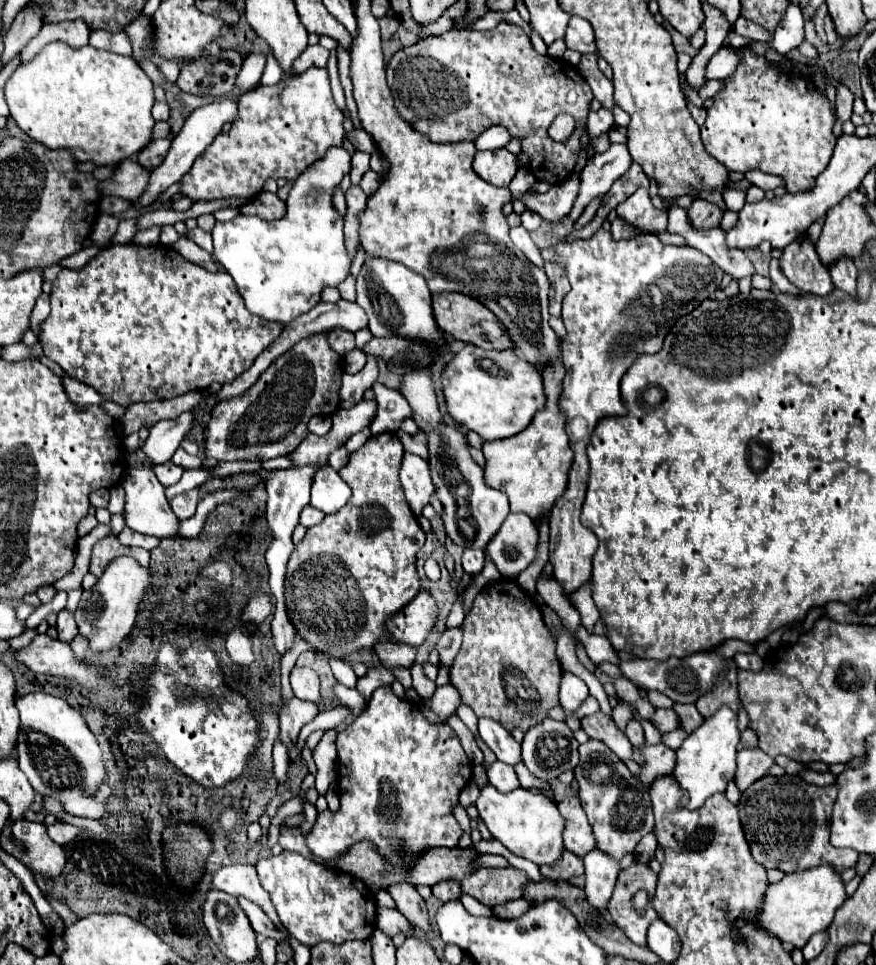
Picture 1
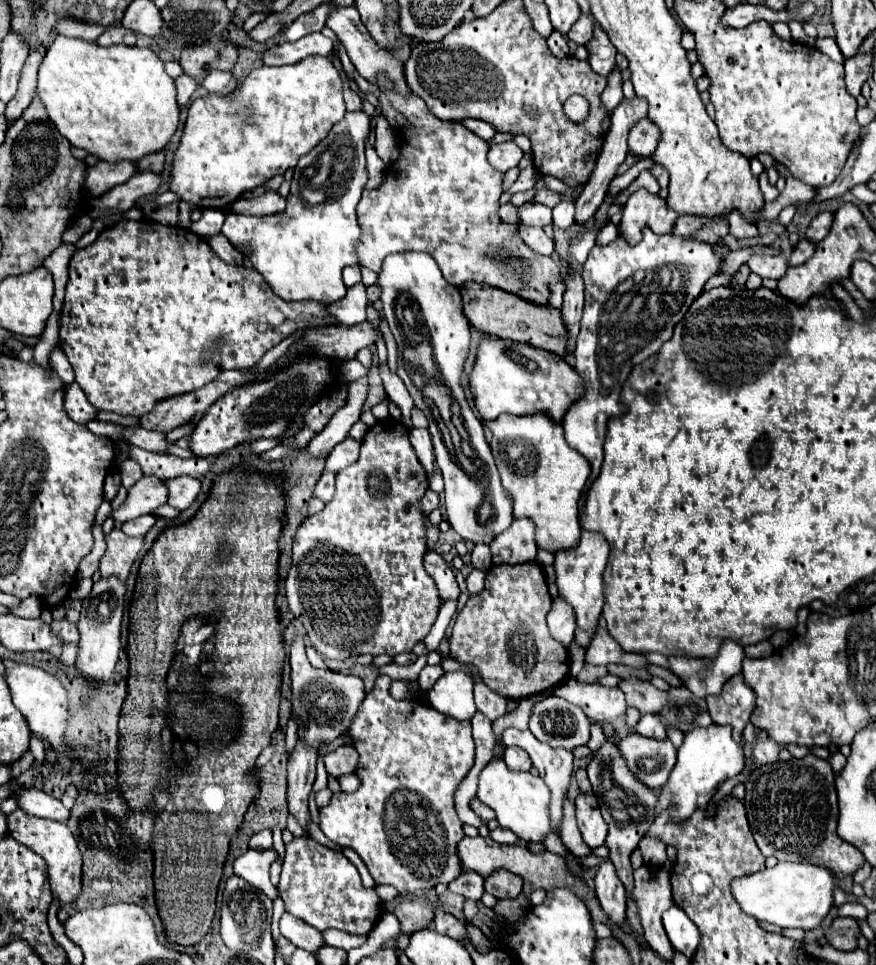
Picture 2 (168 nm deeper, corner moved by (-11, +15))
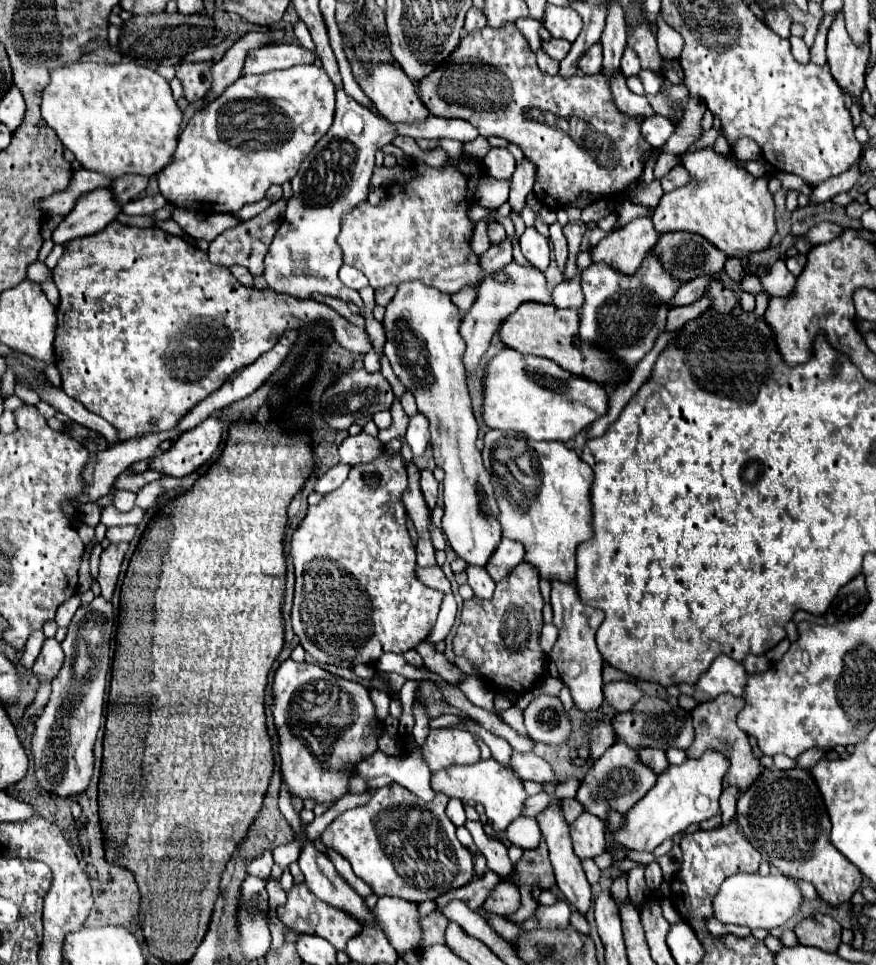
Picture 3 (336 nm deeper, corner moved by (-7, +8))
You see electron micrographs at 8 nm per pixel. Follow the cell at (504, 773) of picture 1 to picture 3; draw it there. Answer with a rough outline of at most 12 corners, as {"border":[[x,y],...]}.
{"border":[[512,753],[520,779],[552,779],[552,767],[534,753]]}

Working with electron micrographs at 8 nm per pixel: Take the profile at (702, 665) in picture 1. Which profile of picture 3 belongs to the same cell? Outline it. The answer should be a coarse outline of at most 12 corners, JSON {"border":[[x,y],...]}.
{"border":[[720,655],[694,685],[698,703],[742,695],[748,673]]}

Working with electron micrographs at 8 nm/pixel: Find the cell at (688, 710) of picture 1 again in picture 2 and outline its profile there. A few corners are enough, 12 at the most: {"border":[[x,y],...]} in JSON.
{"border":[[670,688],[658,712],[666,728],[684,734],[710,726],[706,700],[688,688]]}

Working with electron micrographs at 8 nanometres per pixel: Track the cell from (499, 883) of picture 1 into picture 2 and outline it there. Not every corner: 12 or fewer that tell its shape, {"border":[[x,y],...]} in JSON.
{"border":[[508,870],[486,878],[486,892],[498,900],[522,892],[520,876]]}

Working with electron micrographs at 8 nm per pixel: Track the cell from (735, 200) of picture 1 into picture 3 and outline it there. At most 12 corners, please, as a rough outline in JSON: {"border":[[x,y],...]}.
{"border":[[750,139],[732,147],[740,161],[758,161],[760,149]]}

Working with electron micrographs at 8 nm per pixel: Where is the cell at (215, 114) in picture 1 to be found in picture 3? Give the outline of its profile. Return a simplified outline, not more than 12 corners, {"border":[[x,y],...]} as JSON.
{"border":[[112,189],[92,191],[52,233],[66,243],[104,229],[120,213]]}

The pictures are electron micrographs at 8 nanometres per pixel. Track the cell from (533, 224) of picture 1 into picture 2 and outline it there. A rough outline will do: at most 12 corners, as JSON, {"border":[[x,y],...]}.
{"border":[[526,202],[518,208],[518,226],[552,224],[552,210]]}

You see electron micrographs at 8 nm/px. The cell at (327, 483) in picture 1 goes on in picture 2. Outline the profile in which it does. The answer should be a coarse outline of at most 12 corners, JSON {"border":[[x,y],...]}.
{"border":[[350,438],[336,444],[326,468],[340,472],[360,456],[362,442]]}

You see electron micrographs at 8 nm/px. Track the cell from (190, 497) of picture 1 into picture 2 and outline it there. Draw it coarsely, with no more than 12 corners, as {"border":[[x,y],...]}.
{"border":[[192,476],[170,478],[168,504],[186,510],[200,492]]}

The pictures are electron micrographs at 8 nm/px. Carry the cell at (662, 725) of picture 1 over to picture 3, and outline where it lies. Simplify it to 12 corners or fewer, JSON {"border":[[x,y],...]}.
{"border":[[628,681],[604,685],[604,697],[620,713],[632,711],[642,689]]}

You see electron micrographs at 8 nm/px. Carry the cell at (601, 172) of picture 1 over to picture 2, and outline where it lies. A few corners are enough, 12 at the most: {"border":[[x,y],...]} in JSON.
{"border":[[648,118],[634,124],[628,148],[644,158],[656,150],[656,124]]}

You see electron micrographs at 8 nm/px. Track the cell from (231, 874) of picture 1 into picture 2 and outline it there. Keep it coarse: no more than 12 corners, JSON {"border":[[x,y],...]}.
{"border":[[274,848],[248,850],[234,862],[234,874],[270,898],[278,890],[270,882]]}

